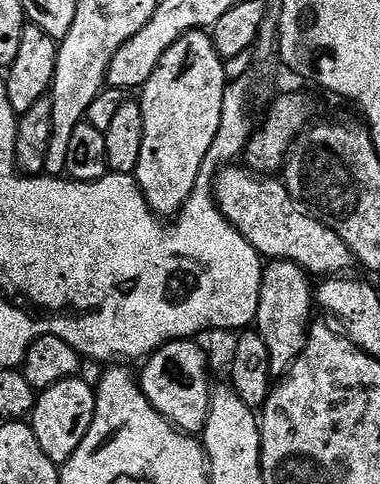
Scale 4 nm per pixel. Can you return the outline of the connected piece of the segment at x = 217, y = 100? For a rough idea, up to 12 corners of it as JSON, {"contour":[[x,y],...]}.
{"contour":[[191,29],[138,100],[146,203],[172,219],[222,123],[225,58]]}

